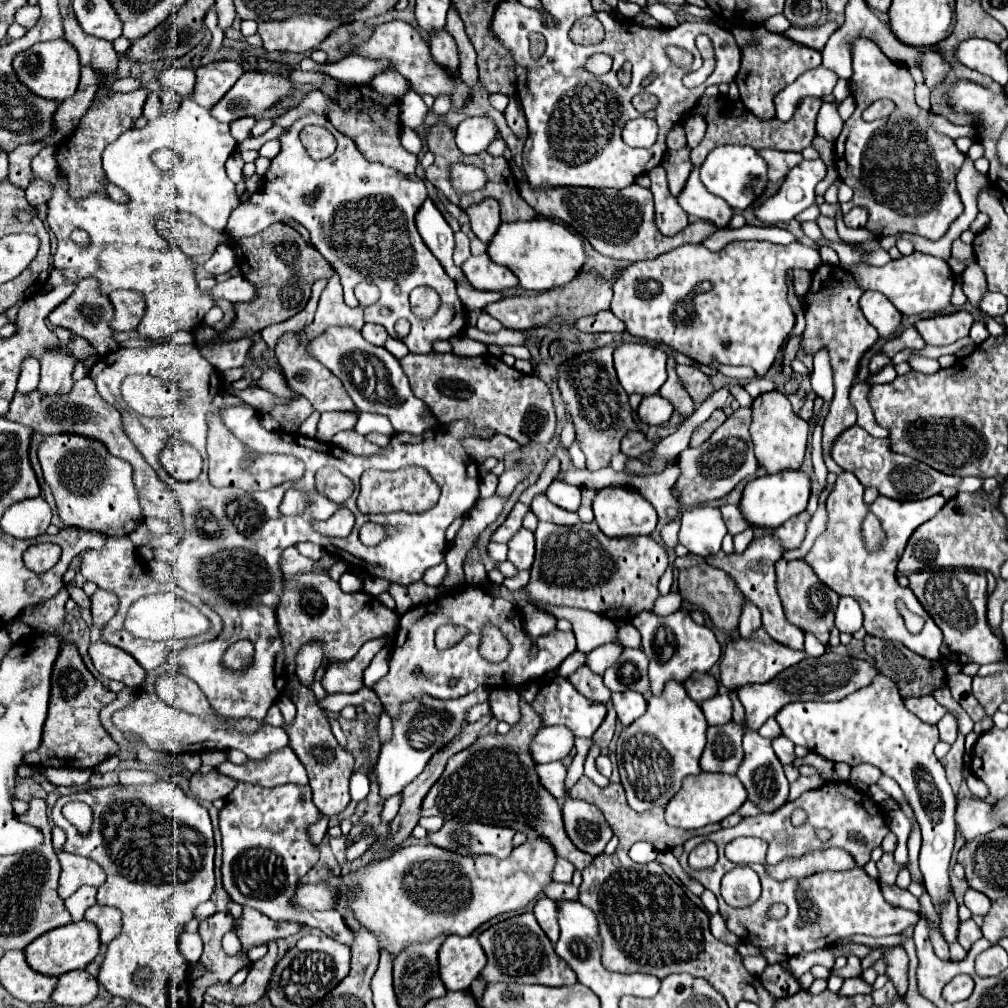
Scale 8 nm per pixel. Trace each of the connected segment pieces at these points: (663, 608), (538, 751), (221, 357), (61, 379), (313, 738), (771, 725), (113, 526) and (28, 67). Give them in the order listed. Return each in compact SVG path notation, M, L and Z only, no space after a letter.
M674 590L674 592L670 592L670 594L666 594L666 596L662 598L662 604L656 604L654 612L656 612L656 614L672 614L672 612L680 610L682 602L684 602L682 594L680 594L678 590Z
M546 726L534 736L530 752L536 764L546 764L566 758L574 748L574 734L562 726Z
M240 338L234 342L220 342L220 344L212 344L212 346L202 348L202 356L208 358L214 368L224 372L228 368L244 366L252 344L254 344L252 338Z
M46 352L40 360L42 364L42 374L40 374L40 384L38 392L42 396L64 396L72 390L72 368L74 368L74 358L66 356L66 352Z
M296 680L288 682L292 694L290 700L296 704L298 712L296 712L296 720L290 728L286 728L288 736L290 736L290 748L294 748L296 756L300 758L300 762L304 764L308 778L310 778L310 788L312 788L312 798L316 808L326 814L326 816L334 816L340 814L348 802L350 802L350 792L348 792L348 780L350 774L354 772L354 756L350 752L346 752L338 740L334 738L332 730L330 730L330 722L324 716L324 710L320 708L316 696L312 690L308 690L306 686L298 684Z
M774 718L766 720L766 724L762 724L762 728L760 728L758 732L760 732L760 736L764 736L764 738L770 738L770 740L774 740L774 738L782 736L782 732L780 732L780 726L778 726L778 722L776 722Z
M46 434L38 446L38 460L44 472L44 480L54 494L58 516L62 516L64 526L96 530L106 536L128 536L144 520L142 506L138 500L138 490L134 488L132 482L132 468L130 464L126 464L126 460L110 456L110 452L106 452L104 448L96 450L96 444L102 442L78 434Z
M50 40L50 42L40 42L30 46L28 50L14 56L12 68L18 80L26 84L26 88L30 88L30 92L46 100L58 100L58 102L62 102L64 98L70 98L76 92L78 78L80 78L78 52L66 40Z

